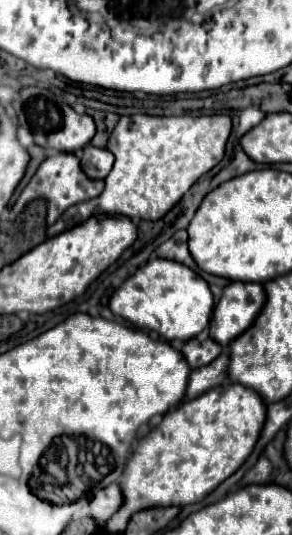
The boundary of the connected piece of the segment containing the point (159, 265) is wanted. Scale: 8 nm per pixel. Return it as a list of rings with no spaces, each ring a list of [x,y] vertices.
[[[151,259],[135,275],[131,275],[109,299],[109,309],[131,321],[133,325],[147,327],[163,335],[165,339],[187,341],[201,333],[209,321],[215,307],[213,295],[209,293],[207,283],[191,271],[187,265],[171,259]]]

